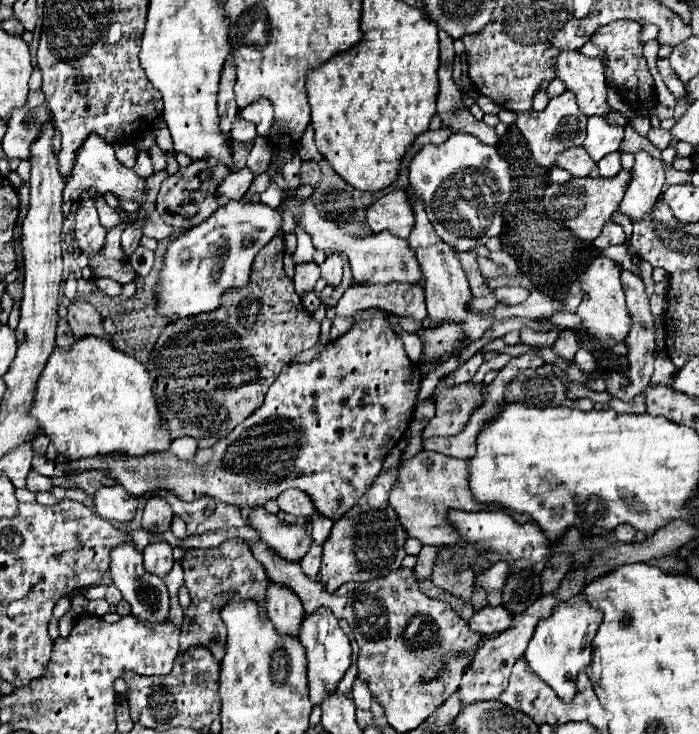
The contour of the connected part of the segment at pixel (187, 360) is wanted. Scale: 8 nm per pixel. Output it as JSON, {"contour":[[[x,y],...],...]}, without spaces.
{"contour":[[[278,234],[268,242],[268,246],[262,248],[262,252],[258,252],[250,284],[242,290],[226,292],[218,312],[192,316],[190,320],[176,320],[174,324],[168,324],[160,334],[146,370],[156,382],[154,394],[158,410],[168,424],[172,438],[192,436],[200,440],[214,436],[220,440],[228,436],[240,422],[244,422],[262,406],[268,388],[274,384],[282,368],[288,366],[298,352],[308,350],[318,342],[320,322],[314,320],[314,316],[302,306],[300,296],[294,292],[292,280],[284,274],[282,258],[284,238]]]}

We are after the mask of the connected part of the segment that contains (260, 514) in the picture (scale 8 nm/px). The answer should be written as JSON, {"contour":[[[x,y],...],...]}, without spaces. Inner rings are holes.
{"contour":[[[264,508],[250,510],[250,526],[256,528],[260,538],[288,562],[302,560],[314,542],[312,534],[308,534],[302,526],[286,524],[278,516],[268,514]]]}

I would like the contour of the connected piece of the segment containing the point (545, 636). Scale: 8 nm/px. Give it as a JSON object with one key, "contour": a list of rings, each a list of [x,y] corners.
{"contour":[[[574,596],[568,602],[558,604],[554,614],[542,624],[538,624],[524,658],[530,664],[530,668],[556,692],[562,700],[574,698],[574,684],[578,672],[584,672],[590,666],[592,660],[592,638],[598,630],[598,624],[602,622],[602,610],[592,608],[584,596]]]}

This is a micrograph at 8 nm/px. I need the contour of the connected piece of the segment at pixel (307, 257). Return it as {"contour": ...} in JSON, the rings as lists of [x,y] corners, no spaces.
{"contour":[[[297,226],[294,234],[298,236],[298,248],[296,248],[296,252],[292,254],[294,262],[296,262],[296,264],[300,264],[300,262],[310,262],[312,256],[314,256],[314,244],[312,244],[308,232],[306,232],[302,226]]]}

